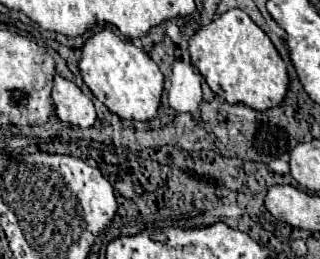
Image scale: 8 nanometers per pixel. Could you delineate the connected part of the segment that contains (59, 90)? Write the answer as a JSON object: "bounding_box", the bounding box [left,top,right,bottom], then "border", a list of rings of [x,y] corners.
{"bounding_box":[53,74,95,128],"border":[[[59,74],[55,76],[55,86],[53,86],[53,104],[57,118],[61,122],[67,122],[71,126],[79,128],[91,128],[95,124],[95,106],[91,98],[87,98],[75,82],[69,82],[61,78]]]}

